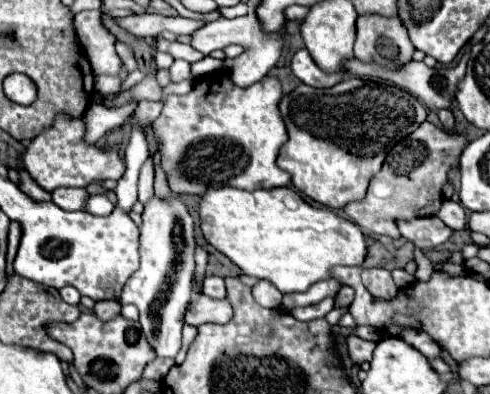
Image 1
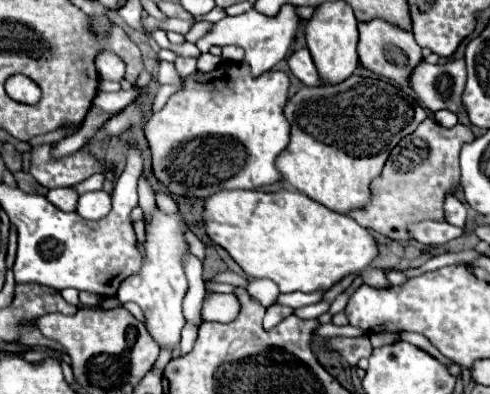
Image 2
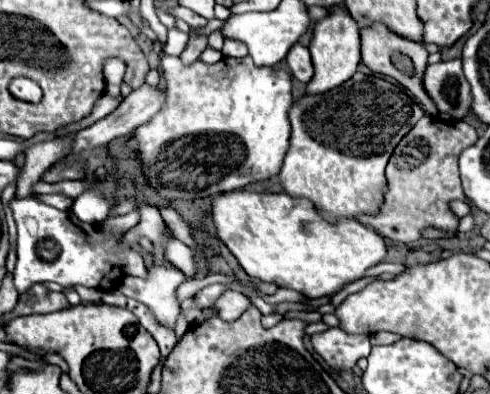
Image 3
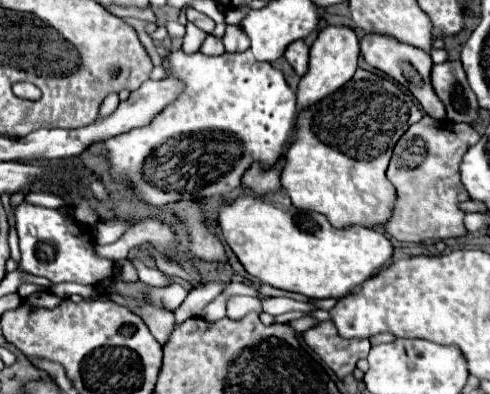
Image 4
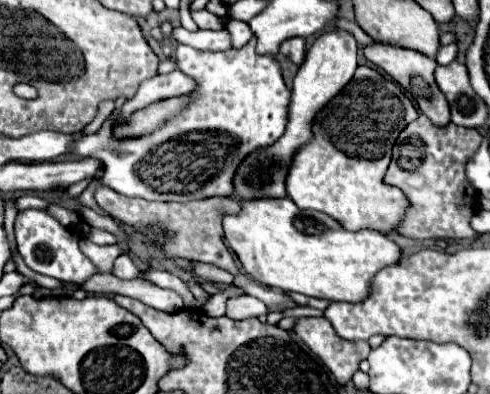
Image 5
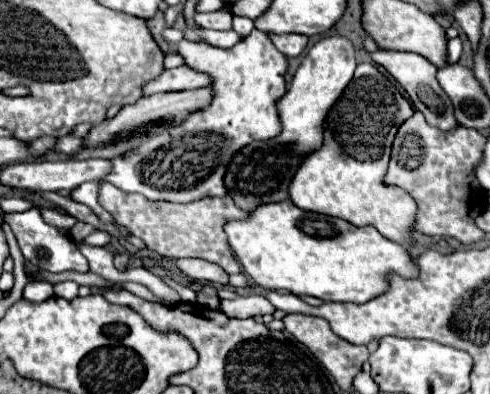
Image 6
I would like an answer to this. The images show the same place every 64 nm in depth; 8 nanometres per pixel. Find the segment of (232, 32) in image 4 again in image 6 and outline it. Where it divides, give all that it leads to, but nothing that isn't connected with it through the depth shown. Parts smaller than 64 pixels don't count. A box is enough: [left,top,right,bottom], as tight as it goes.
[234,16,254,36]

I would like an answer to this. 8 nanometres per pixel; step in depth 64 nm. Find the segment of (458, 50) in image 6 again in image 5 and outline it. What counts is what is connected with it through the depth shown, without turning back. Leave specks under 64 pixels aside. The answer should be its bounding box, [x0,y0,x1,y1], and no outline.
[436,42,458,64]

